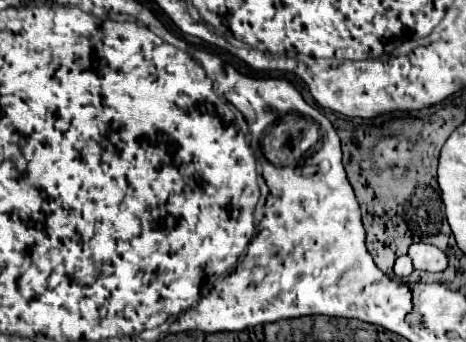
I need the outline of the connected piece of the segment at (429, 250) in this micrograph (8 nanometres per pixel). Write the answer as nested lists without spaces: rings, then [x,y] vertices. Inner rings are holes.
[[[412,244],[408,250],[408,256],[412,258],[412,264],[416,270],[424,270],[424,272],[442,272],[448,268],[448,256],[432,246],[432,244]]]

